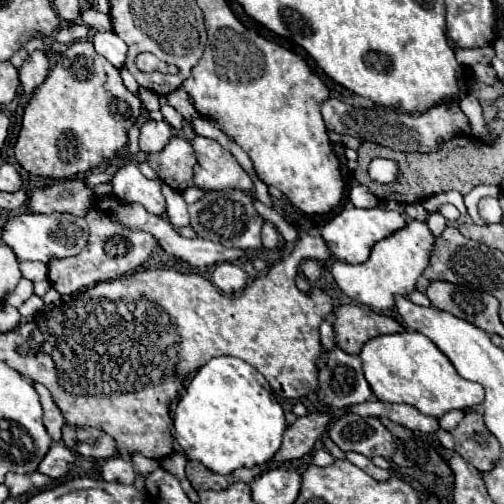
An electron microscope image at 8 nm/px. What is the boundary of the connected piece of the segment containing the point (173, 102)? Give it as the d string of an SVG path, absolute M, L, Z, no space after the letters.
M182 88L174 90L174 92L168 96L168 104L170 104L170 106L174 106L178 112L182 112L182 116L184 116L184 120L186 120L188 124L192 124L192 120L200 116L200 114L196 112L194 104L190 102L188 94L186 94Z

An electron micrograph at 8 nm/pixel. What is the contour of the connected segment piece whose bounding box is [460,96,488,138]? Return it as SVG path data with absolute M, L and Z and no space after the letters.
M466 96L466 98L460 102L460 108L462 108L462 112L468 116L468 120L470 120L470 126L472 126L472 136L476 136L476 138L488 136L488 130L486 130L486 120L484 120L482 106L480 106L478 98L476 98L476 96Z

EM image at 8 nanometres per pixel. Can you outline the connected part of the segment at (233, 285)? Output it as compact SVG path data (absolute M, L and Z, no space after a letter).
M226 262L226 264L216 264L214 266L212 280L226 296L234 296L236 292L240 292L246 286L248 274L242 268Z

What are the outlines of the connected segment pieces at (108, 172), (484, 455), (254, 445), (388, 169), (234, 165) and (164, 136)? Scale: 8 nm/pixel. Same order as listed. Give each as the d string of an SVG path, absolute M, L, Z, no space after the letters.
M110 164L106 170L92 170L88 176L86 176L86 182L90 188L94 188L96 184L102 184L102 182L110 182L116 174L118 166L116 164Z
M468 412L454 428L452 438L456 442L456 452L480 472L488 472L492 462L502 456L502 448L496 436L484 426L480 412Z
M218 356L204 364L192 378L174 412L174 428L176 442L180 444L188 460L198 460L216 474L230 474L238 468L252 468L256 464L268 462L282 444L286 422L284 410L278 404L270 384L256 368L234 356Z
M374 158L368 166L368 176L370 176L370 180L374 180L378 184L394 184L402 176L402 170L396 160Z
M196 136L192 140L198 164L194 168L194 186L208 192L208 190L226 190L226 188L240 188L252 190L250 176L240 168L236 158L222 148L216 140Z
M148 120L140 130L140 150L146 154L160 152L172 138L172 126L166 120Z

